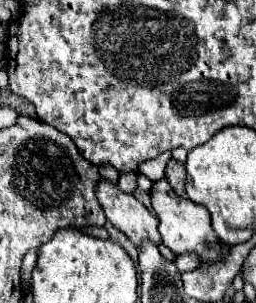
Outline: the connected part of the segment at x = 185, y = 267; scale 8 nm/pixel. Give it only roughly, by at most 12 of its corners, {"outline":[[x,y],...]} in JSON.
{"outline":[[197,254],[177,256],[179,272],[189,272],[201,264]]}

